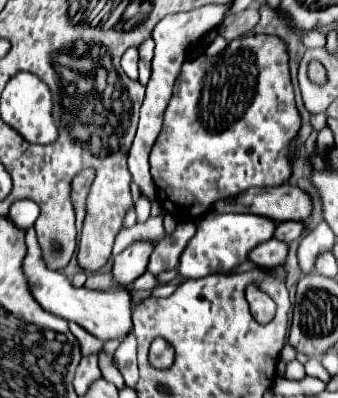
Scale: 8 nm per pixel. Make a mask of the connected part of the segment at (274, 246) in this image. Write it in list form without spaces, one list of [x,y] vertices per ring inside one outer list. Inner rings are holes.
[[[268,240],[250,252],[250,260],[260,266],[280,266],[288,258],[288,244],[282,240]]]

